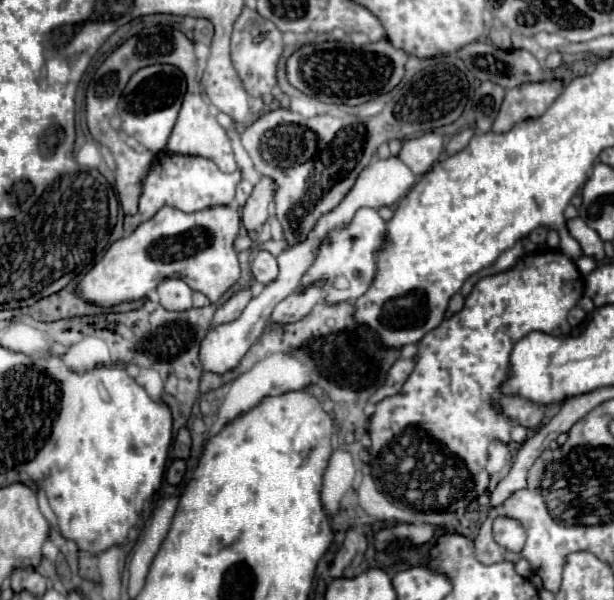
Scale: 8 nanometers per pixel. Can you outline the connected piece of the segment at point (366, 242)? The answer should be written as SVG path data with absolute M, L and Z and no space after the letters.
M359 208L347 226L335 228L319 244L317 256L301 278L299 290L305 290L315 282L323 282L325 304L333 306L339 302L355 302L367 292L375 278L375 252L379 250L385 234L385 220L379 216L379 212L375 208Z

